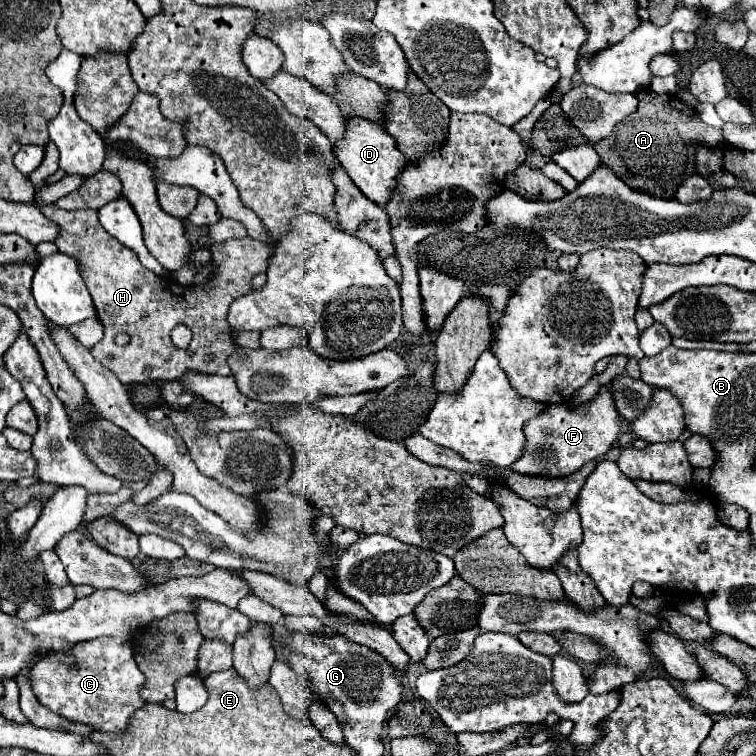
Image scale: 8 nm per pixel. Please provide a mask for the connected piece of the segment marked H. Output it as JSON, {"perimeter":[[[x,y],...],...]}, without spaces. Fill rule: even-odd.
{"perimeter":[[[44,203],[38,209],[60,227],[54,239],[56,247],[62,253],[74,253],[80,257],[82,275],[86,277],[86,285],[92,293],[98,319],[104,325],[104,339],[90,349],[96,361],[110,369],[124,385],[144,381],[176,381],[188,369],[230,375],[226,359],[234,351],[236,343],[226,321],[228,307],[234,299],[252,291],[254,275],[266,273],[270,257],[274,257],[274,245],[252,237],[214,243],[210,253],[218,265],[218,275],[212,289],[204,293],[194,287],[182,287],[182,295],[178,295],[170,289],[164,277],[148,273],[136,253],[122,247],[122,243],[118,243],[100,225],[98,211],[64,211],[54,203]],[[180,323],[188,323],[188,329],[194,335],[188,349],[176,349],[170,339],[170,331]],[[118,333],[130,335],[130,343],[126,347],[118,347],[114,343]]]}

